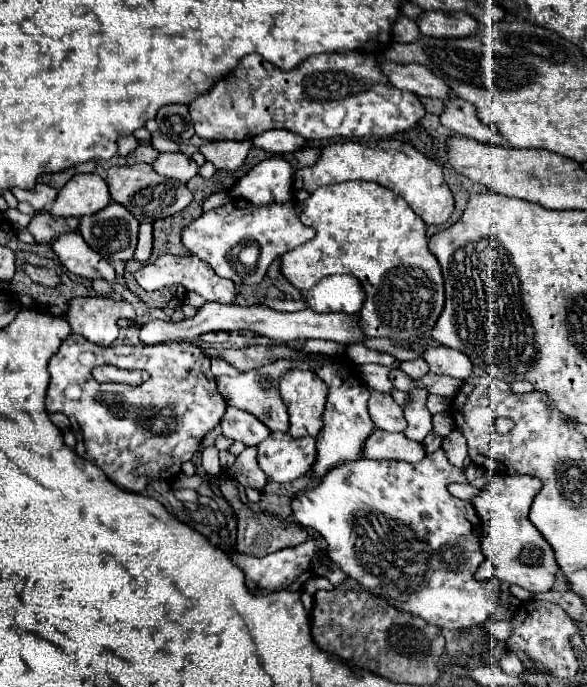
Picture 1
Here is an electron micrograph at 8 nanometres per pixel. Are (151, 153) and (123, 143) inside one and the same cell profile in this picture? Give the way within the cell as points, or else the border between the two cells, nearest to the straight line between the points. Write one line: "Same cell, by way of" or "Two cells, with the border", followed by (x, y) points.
Two cells, with the border (126, 157), (128, 154), (131, 154), (139, 146), (139, 144)

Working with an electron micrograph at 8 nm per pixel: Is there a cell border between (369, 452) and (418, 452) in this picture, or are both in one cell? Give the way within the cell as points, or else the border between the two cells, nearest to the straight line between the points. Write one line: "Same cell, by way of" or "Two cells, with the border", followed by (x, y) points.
Same cell, by way of (393, 445)

